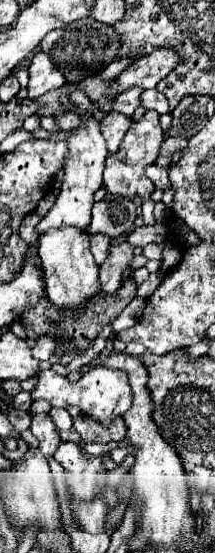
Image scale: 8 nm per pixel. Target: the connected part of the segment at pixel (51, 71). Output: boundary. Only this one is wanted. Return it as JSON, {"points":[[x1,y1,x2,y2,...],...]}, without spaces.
{"points":[[37,52,31,66,29,66,29,98,37,100,39,96,61,88,67,80,59,68,53,66,53,62,43,54]]}

